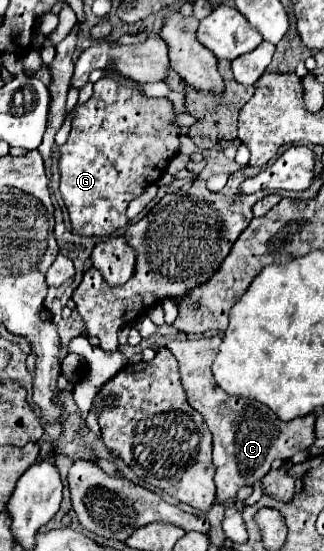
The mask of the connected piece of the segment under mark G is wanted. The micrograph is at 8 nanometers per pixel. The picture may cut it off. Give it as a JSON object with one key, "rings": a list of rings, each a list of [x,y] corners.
{"rings":[[[107,69],[107,77],[95,83],[91,99],[75,107],[71,133],[63,147],[59,147],[59,191],[69,211],[73,233],[81,237],[107,237],[127,225],[125,209],[139,197],[145,187],[155,183],[167,169],[169,161],[179,153],[179,127],[173,125],[171,103],[161,99],[151,99],[141,95],[133,85],[123,85],[121,75]]]}

